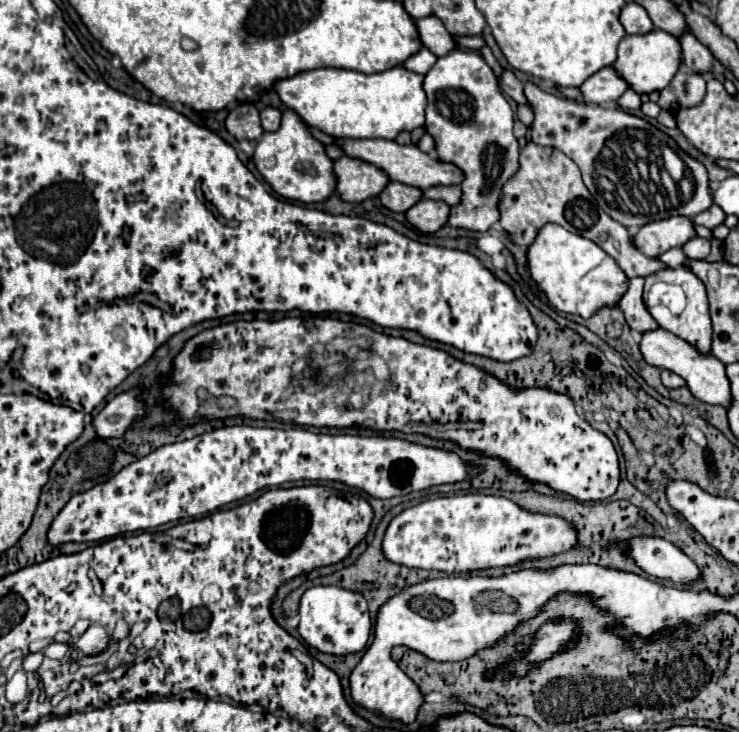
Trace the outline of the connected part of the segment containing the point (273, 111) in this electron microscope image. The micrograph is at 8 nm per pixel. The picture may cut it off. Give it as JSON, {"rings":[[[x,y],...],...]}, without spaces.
{"rings":[[[266,106],[266,108],[262,108],[260,118],[262,118],[262,128],[264,128],[266,132],[274,132],[274,130],[278,130],[278,126],[280,126],[282,112],[280,112],[278,108]]]}

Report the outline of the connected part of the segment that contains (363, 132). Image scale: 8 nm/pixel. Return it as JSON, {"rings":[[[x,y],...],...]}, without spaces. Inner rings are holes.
{"rings":[[[396,66],[378,74],[318,68],[276,82],[276,92],[284,106],[296,110],[306,124],[334,138],[394,140],[404,130],[412,132],[414,128],[424,126],[426,94],[422,82],[422,74],[410,72],[404,66]]]}

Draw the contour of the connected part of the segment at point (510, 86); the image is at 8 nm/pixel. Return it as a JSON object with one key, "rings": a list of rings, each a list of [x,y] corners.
{"rings":[[[504,70],[502,80],[500,80],[500,88],[502,88],[510,98],[514,98],[518,104],[528,104],[526,96],[524,96],[524,92],[522,92],[522,82],[520,82],[512,72]]]}

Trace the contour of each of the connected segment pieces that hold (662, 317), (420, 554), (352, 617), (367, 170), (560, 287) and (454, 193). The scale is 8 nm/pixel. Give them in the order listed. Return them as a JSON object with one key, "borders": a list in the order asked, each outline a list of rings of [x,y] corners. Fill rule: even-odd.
{"borders":[[[[680,266],[680,268],[666,268],[666,270],[660,270],[660,272],[654,272],[646,278],[646,284],[654,284],[654,282],[672,282],[672,284],[678,284],[682,286],[682,290],[686,292],[686,310],[680,314],[680,316],[672,316],[668,312],[668,308],[662,308],[662,306],[656,306],[652,308],[652,316],[656,318],[656,322],[660,324],[660,328],[680,336],[682,340],[690,342],[692,346],[696,346],[700,352],[708,354],[710,352],[710,344],[712,344],[712,324],[709,313],[708,298],[706,298],[706,288],[702,284],[702,280],[688,268],[688,266]]],[[[477,492],[424,500],[396,514],[388,526],[412,526],[412,530],[384,532],[382,554],[386,560],[408,568],[456,574],[492,566],[512,566],[526,558],[544,558],[576,546],[576,530],[566,520],[532,514],[504,497]]],[[[312,586],[300,598],[298,632],[316,650],[326,654],[352,654],[360,652],[370,636],[372,620],[368,614],[366,598],[359,592],[337,586]]],[[[348,156],[336,160],[334,172],[338,176],[336,192],[344,202],[362,202],[366,198],[378,196],[390,182],[384,170],[370,162]]],[[[546,224],[540,230],[538,238],[528,248],[528,266],[534,282],[560,312],[578,314],[582,318],[590,318],[602,308],[618,306],[620,296],[628,290],[628,276],[616,266],[612,256],[596,242],[572,234],[558,224]]],[[[436,186],[424,190],[424,198],[430,200],[444,200],[448,206],[456,206],[462,200],[462,188],[460,186]]]]}

